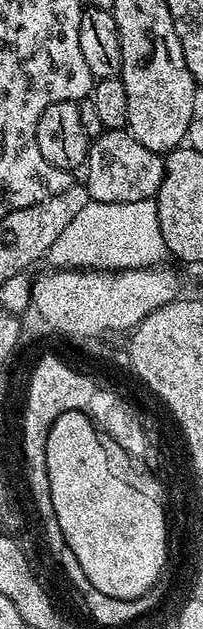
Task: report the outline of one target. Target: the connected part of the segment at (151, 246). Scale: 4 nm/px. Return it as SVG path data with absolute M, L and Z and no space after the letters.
M154 200L140 202L91 202L65 227L62 236L52 243L48 260L55 269L77 268L99 272L123 272L129 268L152 268L163 263L168 253L164 234L160 234L158 206Z

